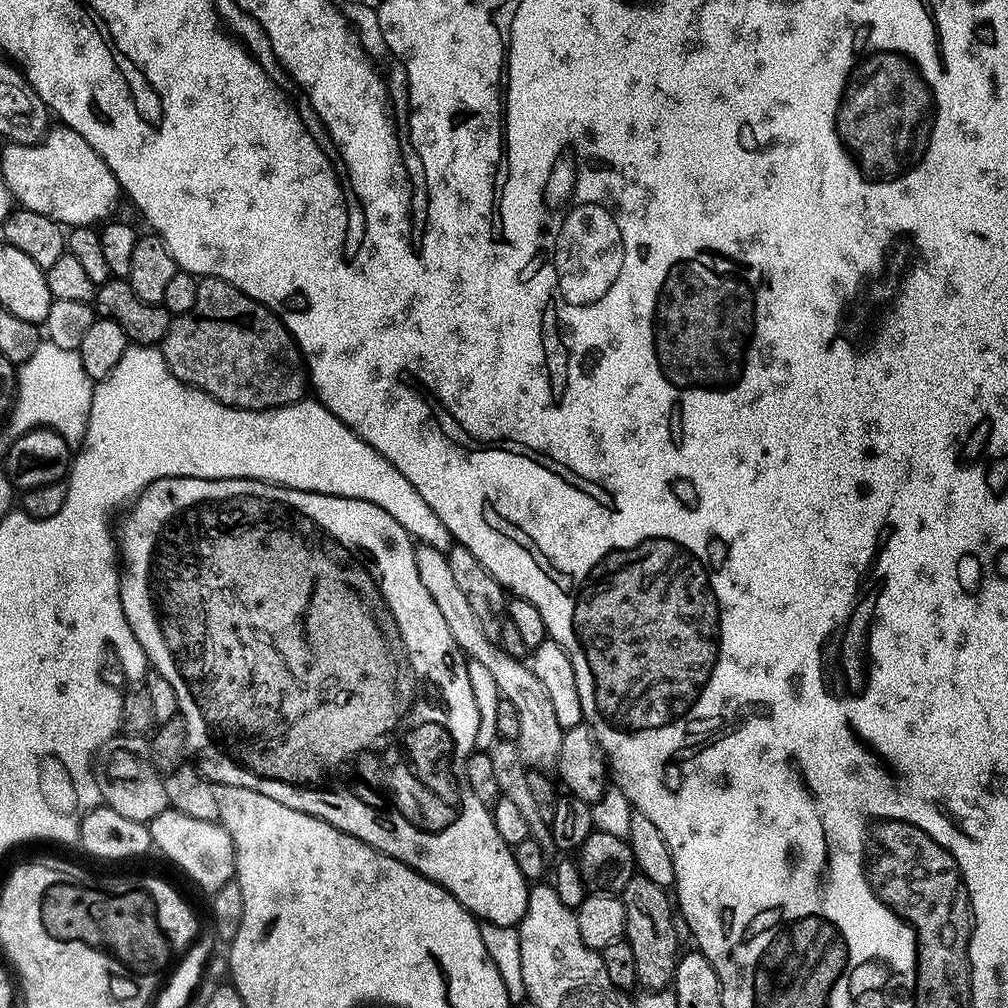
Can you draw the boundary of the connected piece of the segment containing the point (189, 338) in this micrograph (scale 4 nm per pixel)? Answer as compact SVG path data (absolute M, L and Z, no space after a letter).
M216 276L203 277L195 285L196 297L194 298L194 306L190 306L190 310L186 310L186 314L181 316L172 316L170 326L166 330L162 341L162 351L164 360L168 364L168 369L182 381L184 384L191 384L194 388L200 388L203 392L213 396L218 402L222 402L231 408L248 408L252 412L267 412L270 408L281 408L287 404L292 404L296 400L305 399L306 389L309 387L310 381L306 371L306 365L303 356L300 354L300 347L296 345L292 335L286 330L286 326L281 322L266 305L259 304L254 298L250 298L242 290L238 290L230 282L220 280Z

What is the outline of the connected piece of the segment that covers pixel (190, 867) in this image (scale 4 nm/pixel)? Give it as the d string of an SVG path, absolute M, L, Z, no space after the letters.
M169 810L155 816L148 824L148 829L152 835L152 848L160 851L170 863L177 864L198 887L205 888L205 893L217 892L222 885L233 879L236 871L236 851L232 845L230 834L225 830L223 824L214 820L190 818L190 814Z

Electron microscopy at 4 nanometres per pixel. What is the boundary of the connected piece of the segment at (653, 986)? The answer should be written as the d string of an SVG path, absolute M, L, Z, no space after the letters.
M633 874L630 882L626 882L622 893L624 909L626 910L626 926L624 927L624 939L628 941L630 950L634 950L634 963L638 970L637 985L644 990L664 990L672 981L672 973L676 971L676 924L672 921L674 916L674 904L669 893L658 882L650 882L650 878L639 874Z

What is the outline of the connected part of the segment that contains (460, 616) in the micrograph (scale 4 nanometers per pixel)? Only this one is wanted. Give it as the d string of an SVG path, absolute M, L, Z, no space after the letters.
M420 544L415 549L418 578L422 578L422 586L426 586L430 598L434 598L434 606L438 606L442 618L446 621L446 627L450 629L450 635L454 637L454 642L458 642L465 657L473 665L481 664L488 671L493 686L500 691L499 695L514 704L521 730L518 747L536 763L533 765L544 766L540 764L552 764L556 759L559 761L564 755L566 729L558 726L558 717L554 715L550 697L546 695L542 682L534 678L531 667L524 660L510 658L510 654L503 652L499 643L482 630L470 601L462 594L461 588L452 576L447 555L440 551L441 549L434 544Z

